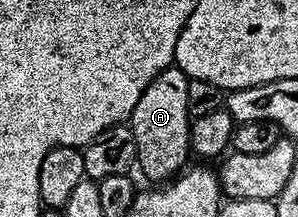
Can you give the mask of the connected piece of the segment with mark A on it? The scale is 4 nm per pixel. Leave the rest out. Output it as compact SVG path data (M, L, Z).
M176 66L165 68L150 82L147 90L143 90L143 98L135 102L135 110L128 118L129 129L135 134L137 168L149 182L168 182L190 163L191 117L187 106L189 81L183 69Z

